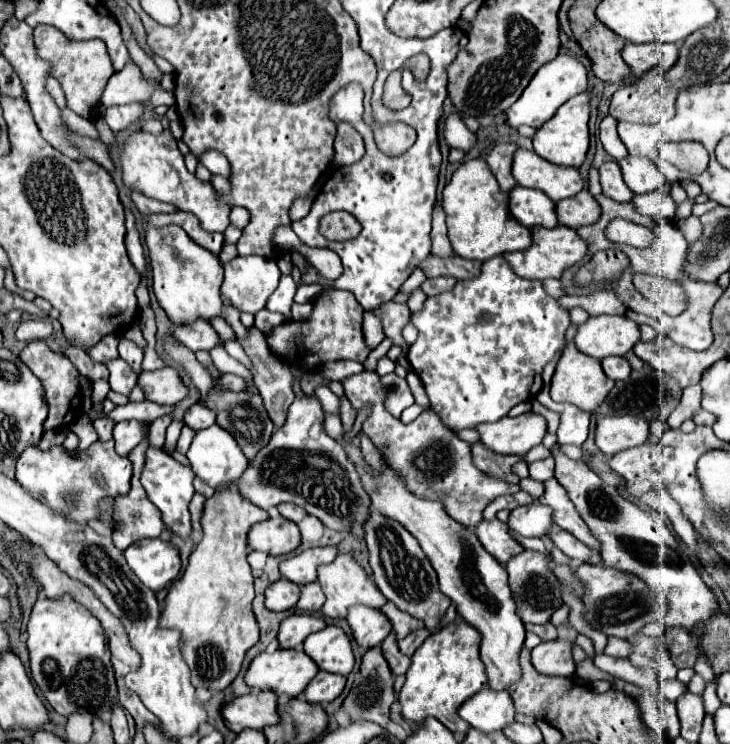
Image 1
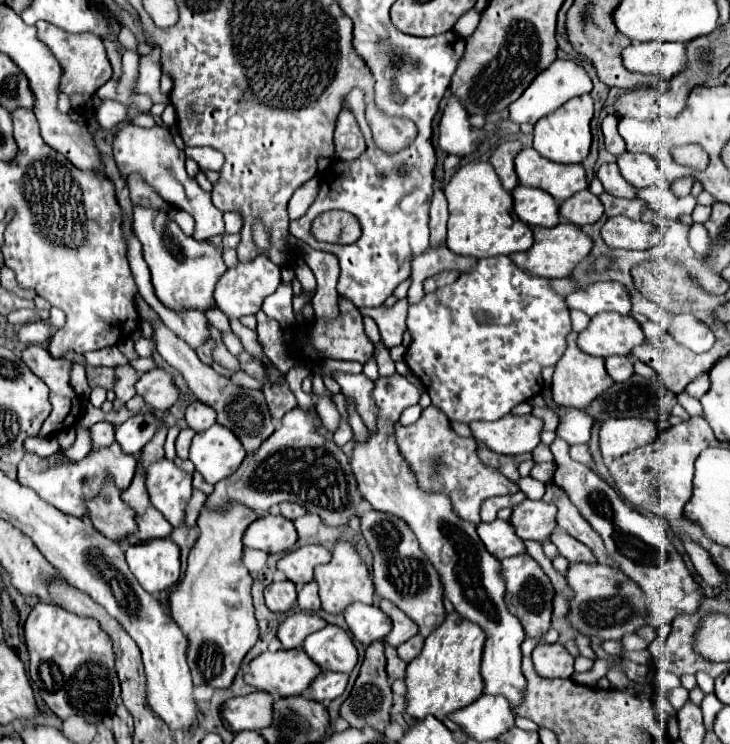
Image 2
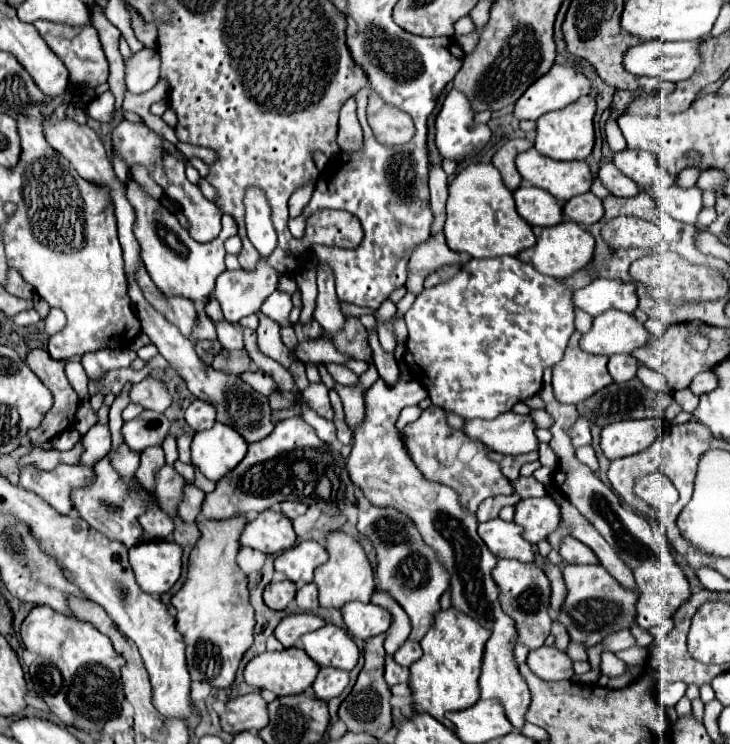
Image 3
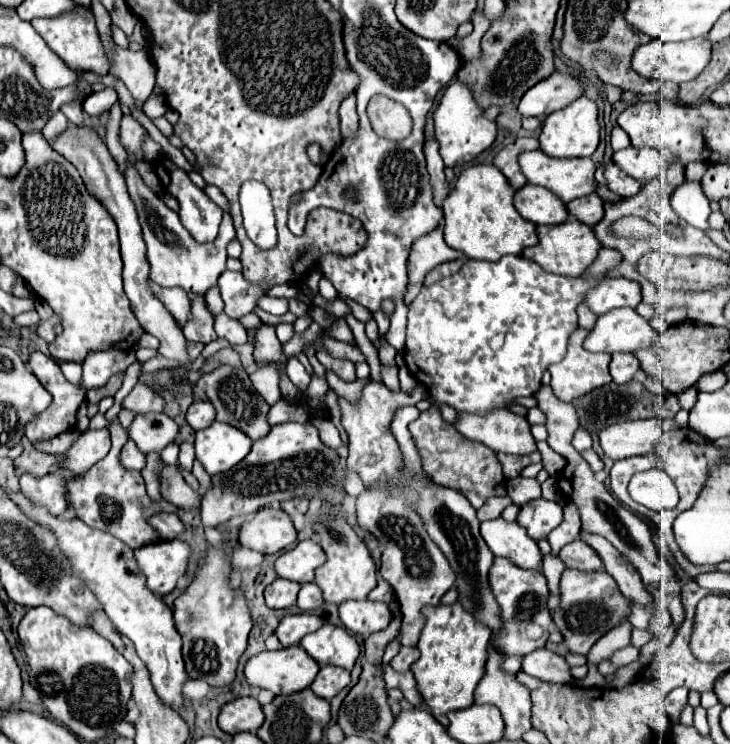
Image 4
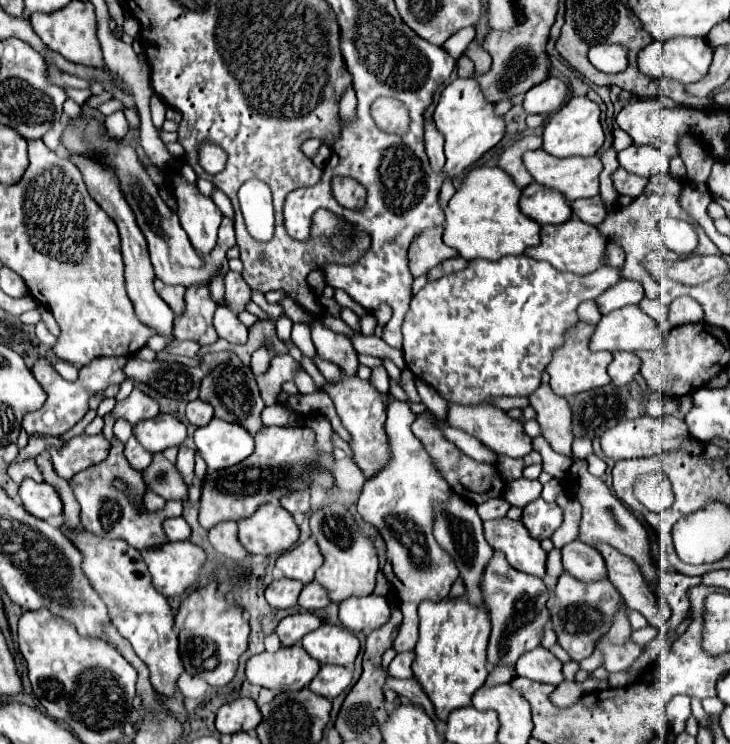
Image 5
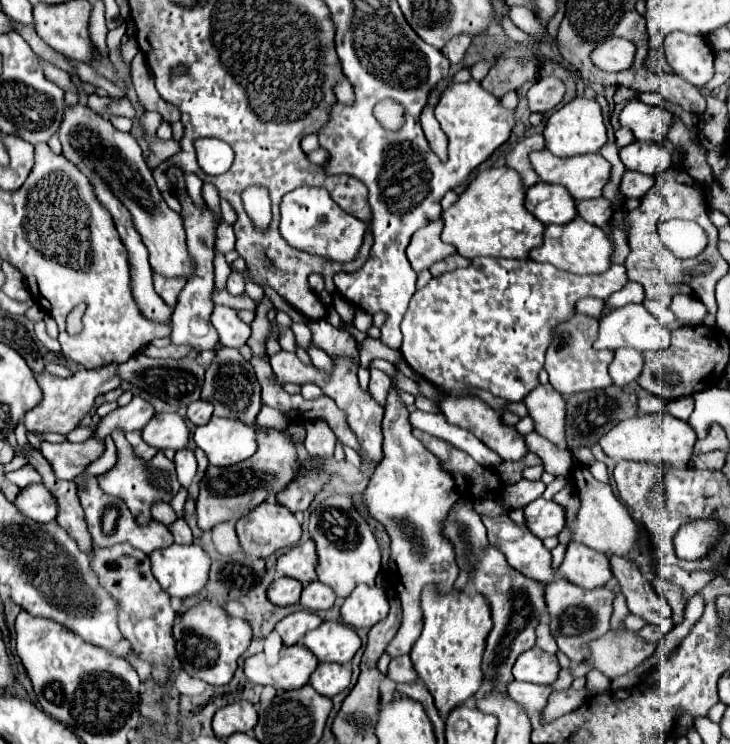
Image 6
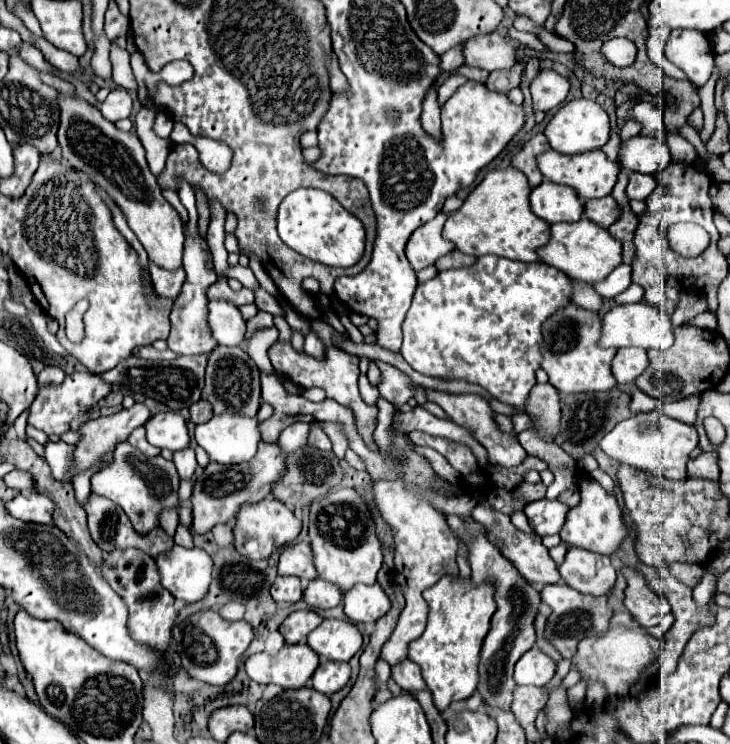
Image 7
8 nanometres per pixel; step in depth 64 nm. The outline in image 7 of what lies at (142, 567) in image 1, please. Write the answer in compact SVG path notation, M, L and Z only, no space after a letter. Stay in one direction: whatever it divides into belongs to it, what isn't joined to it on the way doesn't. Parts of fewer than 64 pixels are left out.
M174 546L172 552L156 556L156 568L162 586L186 604L198 602L206 596L210 586L212 558L202 548Z

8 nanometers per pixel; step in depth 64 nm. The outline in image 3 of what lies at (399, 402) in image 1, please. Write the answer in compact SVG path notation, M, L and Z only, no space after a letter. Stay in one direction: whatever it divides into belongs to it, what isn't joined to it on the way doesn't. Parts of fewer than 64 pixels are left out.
M378 378L366 390L366 416L358 430L354 430L352 452L346 460L346 466L352 482L364 492L364 496L372 504L392 506L398 512L404 512L416 524L420 536L424 536L424 542L436 552L438 560L444 562L444 568L450 574L452 606L472 616L478 624L492 632L486 642L482 660L480 698L500 700L514 728L520 728L524 724L524 712L530 706L530 690L526 680L520 676L514 658L516 626L512 624L512 618L502 612L498 602L500 592L496 588L496 582L492 580L492 568L496 566L498 558L488 550L488 546L478 536L478 520L474 514L466 512L460 506L458 494L448 486L424 480L424 476L404 450L404 444L396 430L400 410L418 404L426 396L428 394L424 386L416 380L398 380L394 386L388 386L382 378Z

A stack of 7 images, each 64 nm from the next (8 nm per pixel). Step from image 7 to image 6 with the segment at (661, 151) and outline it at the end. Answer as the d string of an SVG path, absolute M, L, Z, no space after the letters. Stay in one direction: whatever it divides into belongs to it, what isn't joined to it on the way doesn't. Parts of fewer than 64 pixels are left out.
M632 142L630 146L620 150L620 158L626 170L634 170L650 176L664 172L672 166L670 152L654 142Z

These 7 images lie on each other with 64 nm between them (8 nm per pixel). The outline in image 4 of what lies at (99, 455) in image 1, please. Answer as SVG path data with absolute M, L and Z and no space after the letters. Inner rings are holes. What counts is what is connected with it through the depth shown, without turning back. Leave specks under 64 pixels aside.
M128 440L120 452L120 462L124 464L124 468L142 470L146 464L146 456L136 448L136 444L132 440ZM60 468L42 478L34 478L32 474L22 474L20 492L26 498L46 506L54 516L60 516L68 510L68 500L66 500L68 480L76 480L76 476L72 476L72 472L60 472Z

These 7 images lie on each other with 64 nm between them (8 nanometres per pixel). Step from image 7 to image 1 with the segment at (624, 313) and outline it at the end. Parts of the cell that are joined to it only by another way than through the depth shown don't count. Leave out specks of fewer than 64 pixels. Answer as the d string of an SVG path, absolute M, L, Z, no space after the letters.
M590 316L576 332L574 346L598 360L624 356L640 340L638 324L626 316Z

